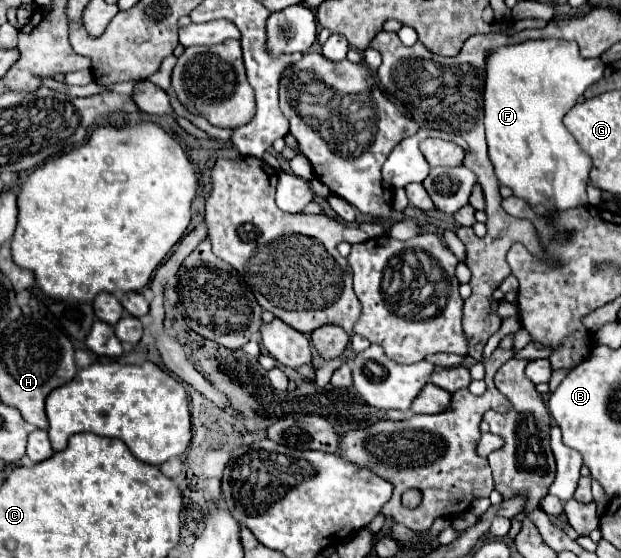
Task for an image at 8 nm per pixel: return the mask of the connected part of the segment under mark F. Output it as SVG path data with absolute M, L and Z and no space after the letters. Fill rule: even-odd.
M537 39L497 47L497 51L489 51L485 61L485 131L489 159L499 183L511 187L513 193L525 199L531 207L545 205L549 211L565 211L587 205L585 189L591 159L563 125L563 115L579 101L589 85L601 79L605 63L601 59L583 59L577 43L565 39Z

